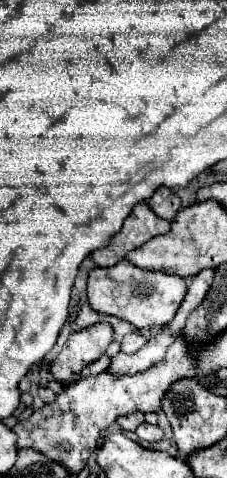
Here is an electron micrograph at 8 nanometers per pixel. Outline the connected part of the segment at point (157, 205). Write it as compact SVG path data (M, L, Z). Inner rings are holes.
M160 186L148 200L146 204L162 218L172 220L176 216L176 212L180 210L180 198L166 186Z

